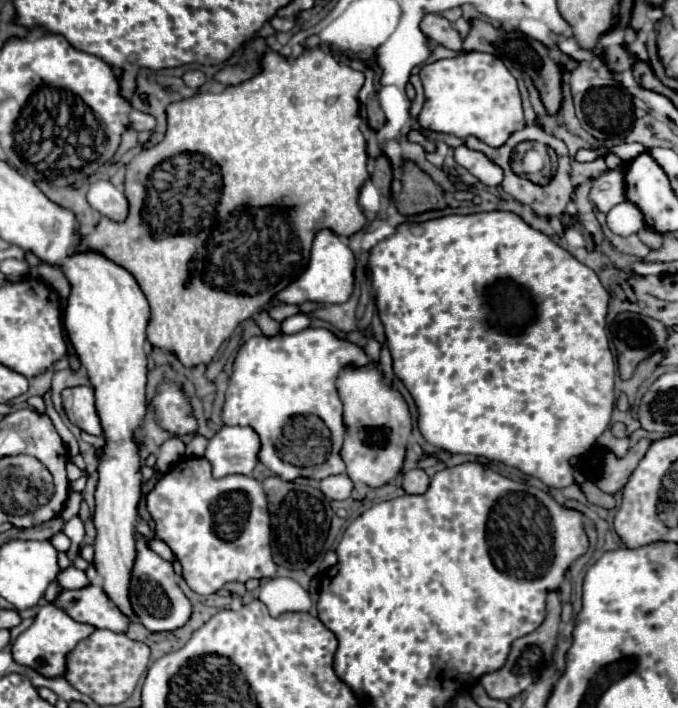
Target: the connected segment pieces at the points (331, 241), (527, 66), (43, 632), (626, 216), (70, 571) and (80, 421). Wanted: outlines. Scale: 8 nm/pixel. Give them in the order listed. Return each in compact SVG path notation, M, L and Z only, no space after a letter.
M324 229L314 239L310 263L308 263L308 269L304 271L304 275L300 275L300 279L296 279L296 283L292 283L292 287L288 287L288 291L282 291L280 295L276 295L276 299L284 301L284 303L296 303L296 305L300 305L304 301L346 303L354 291L354 267L356 267L356 259L352 255L352 251L348 249L348 245L334 231Z
M474 21L472 23L472 31L466 37L466 41L464 41L464 49L466 51L484 51L484 53L490 53L490 55L498 55L502 59L510 59L516 69L524 71L534 81L534 85L536 85L536 89L540 93L540 99L542 99L542 103L546 107L546 113L548 115L556 115L560 111L560 107L562 107L562 71L550 59L548 49L540 41L534 41L532 37L528 37L524 33L520 33L520 35L518 33L510 33L508 35L504 31L494 29L490 23Z
M46 603L44 607L40 607L32 625L12 643L12 655L14 655L16 663L20 663L24 667L32 667L34 671L38 671L44 677L62 677L66 673L66 655L82 639L90 637L94 631L96 631L96 627L78 623L64 609L60 609L52 603Z
M622 201L616 207L612 207L606 213L606 217L608 217L608 227L616 235L632 235L632 233L638 233L646 225L642 211L630 201Z
M68 567L66 571L60 571L58 573L58 581L60 581L60 585L64 589L82 589L82 587L90 585L86 573L76 569L76 567Z
M90 385L80 387L68 387L62 391L62 403L68 419L86 431L88 435L104 435L104 429L100 425L96 405L94 405L94 389Z

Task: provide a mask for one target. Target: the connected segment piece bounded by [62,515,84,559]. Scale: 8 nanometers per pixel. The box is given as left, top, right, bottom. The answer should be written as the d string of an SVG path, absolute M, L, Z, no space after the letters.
M74 515L72 519L68 519L62 531L64 531L64 533L70 537L70 541L72 541L72 547L70 547L70 551L68 551L68 557L74 559L74 557L78 555L78 547L80 547L80 543L82 543L82 539L84 539L84 525L82 525L80 517Z

